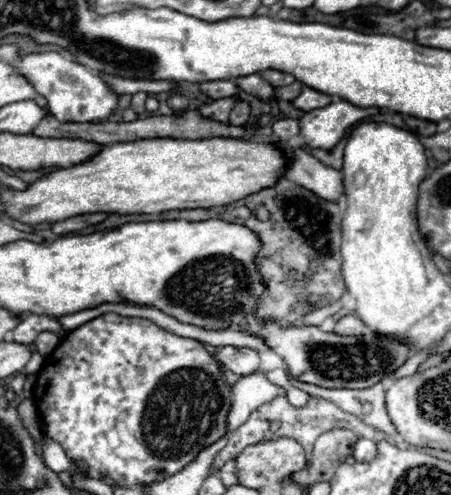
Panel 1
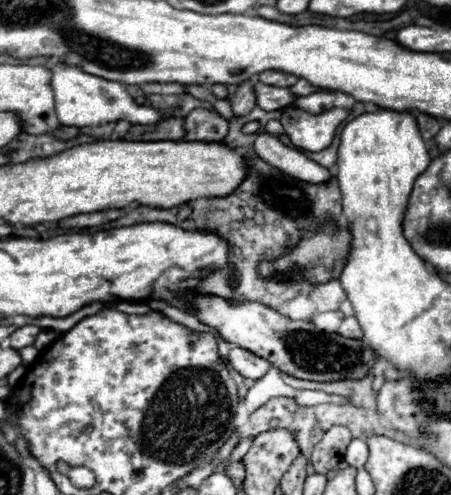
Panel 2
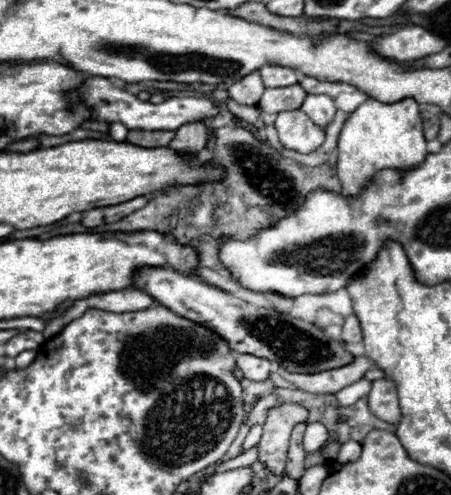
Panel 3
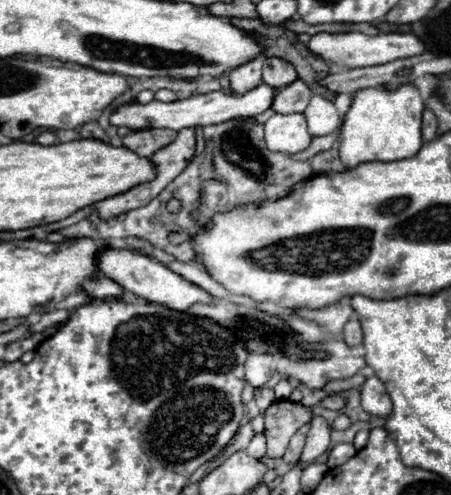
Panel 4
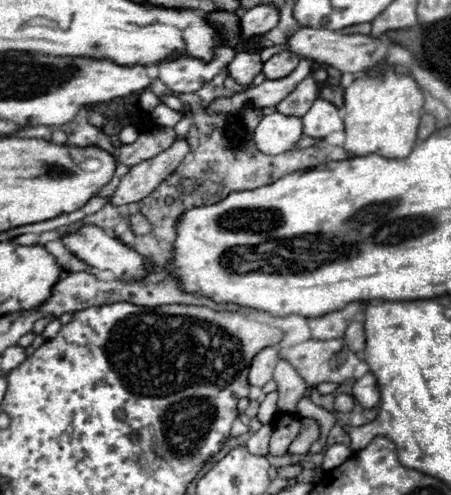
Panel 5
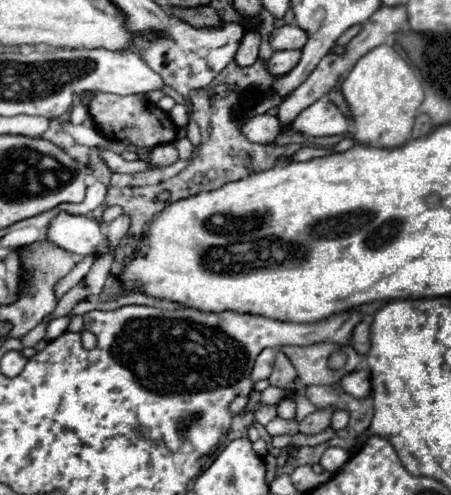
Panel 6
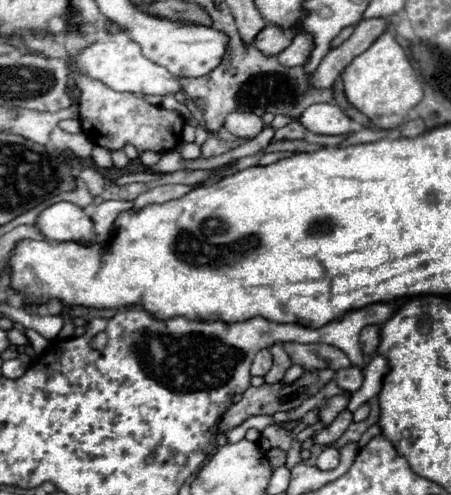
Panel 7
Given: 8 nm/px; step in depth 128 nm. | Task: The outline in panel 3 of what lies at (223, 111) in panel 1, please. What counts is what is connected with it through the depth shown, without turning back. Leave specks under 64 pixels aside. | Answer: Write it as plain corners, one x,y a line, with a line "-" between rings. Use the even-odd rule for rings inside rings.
192,122
184,124
176,130
176,138
172,140
170,148
176,152
188,152
198,154
208,144
208,126
204,122

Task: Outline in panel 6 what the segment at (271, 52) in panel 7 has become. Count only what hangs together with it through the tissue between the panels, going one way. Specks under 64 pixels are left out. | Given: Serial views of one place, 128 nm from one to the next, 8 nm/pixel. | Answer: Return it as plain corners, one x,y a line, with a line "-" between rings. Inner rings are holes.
298,26
276,28
270,36
270,46
274,50
302,50
308,42
308,34

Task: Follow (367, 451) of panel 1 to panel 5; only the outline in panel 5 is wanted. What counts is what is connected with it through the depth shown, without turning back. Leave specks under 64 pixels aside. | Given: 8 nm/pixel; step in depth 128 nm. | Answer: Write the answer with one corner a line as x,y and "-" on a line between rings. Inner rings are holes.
334,444
334,446
326,448
326,452
324,452
322,470
324,470
324,472
334,470
334,468
338,468
340,464
344,464
344,462
346,462
350,456
352,456
350,446
346,446
346,444

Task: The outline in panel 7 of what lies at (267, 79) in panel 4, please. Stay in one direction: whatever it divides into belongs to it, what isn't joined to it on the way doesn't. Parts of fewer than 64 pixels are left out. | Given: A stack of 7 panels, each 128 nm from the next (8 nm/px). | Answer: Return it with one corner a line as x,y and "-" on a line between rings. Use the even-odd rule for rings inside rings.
298,32
294,36
292,44
278,54
278,62
282,66
288,66
288,68
290,66
302,66
308,60
310,52
312,52
312,40
310,40
310,36

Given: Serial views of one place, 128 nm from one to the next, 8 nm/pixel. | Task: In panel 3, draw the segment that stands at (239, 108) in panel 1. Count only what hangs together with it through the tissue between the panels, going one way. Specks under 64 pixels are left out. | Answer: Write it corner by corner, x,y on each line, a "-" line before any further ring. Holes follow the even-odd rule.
252,72
252,74
244,76
242,80
234,82
228,88
230,98
236,100
238,104
246,104
246,106
256,106
260,96
262,96
262,92
264,92
264,84
262,84
258,72

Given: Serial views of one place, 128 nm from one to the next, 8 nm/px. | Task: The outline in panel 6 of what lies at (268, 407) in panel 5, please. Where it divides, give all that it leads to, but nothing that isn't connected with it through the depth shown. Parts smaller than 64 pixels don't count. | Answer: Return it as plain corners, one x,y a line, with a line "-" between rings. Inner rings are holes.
268,386
264,392
262,392
262,406
276,406
278,400
284,396
286,392
276,388
276,386

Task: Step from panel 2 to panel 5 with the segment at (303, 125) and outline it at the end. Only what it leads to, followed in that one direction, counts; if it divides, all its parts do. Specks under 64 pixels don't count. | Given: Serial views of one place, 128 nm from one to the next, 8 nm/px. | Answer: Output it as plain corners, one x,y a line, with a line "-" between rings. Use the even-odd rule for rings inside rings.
280,112
262,118
254,130
254,142
264,154
284,154
296,146
302,138
302,120
296,116
284,116

